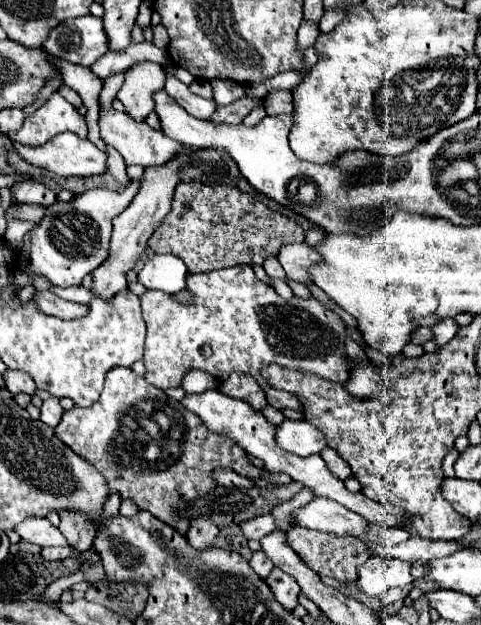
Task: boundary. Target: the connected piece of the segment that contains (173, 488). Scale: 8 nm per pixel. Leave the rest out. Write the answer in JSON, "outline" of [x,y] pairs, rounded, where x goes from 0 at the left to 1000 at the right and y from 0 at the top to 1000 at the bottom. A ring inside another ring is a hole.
{"outline":[[[231,590],[206,642],[181,654],[152,651],[135,658],[127,677],[114,683],[114,696],[218,763],[227,792],[281,802],[293,818],[310,818],[380,856],[393,850],[393,834],[372,827],[372,814],[389,802],[405,802],[405,795],[447,782],[443,754],[480,750],[518,766],[547,763],[534,747],[518,744],[514,725],[480,699],[439,693],[405,661],[380,654],[372,642],[356,645],[335,622],[310,616],[272,590]],[[356,658],[360,677],[339,686],[318,667],[335,664],[343,667],[335,674],[351,677],[347,661]],[[243,722],[256,722],[268,738]]]}

